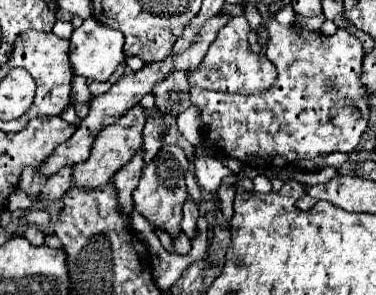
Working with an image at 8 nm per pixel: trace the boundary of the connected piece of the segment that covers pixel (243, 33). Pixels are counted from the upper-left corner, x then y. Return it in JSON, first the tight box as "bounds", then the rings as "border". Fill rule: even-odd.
{"bounds":[188,16,274,94],"border":[[[234,16],[220,32],[216,42],[210,46],[208,54],[198,68],[188,70],[188,82],[192,86],[218,90],[218,92],[238,92],[238,94],[258,94],[274,82],[274,64],[262,54],[252,54],[248,48],[248,20],[244,16]]]}

